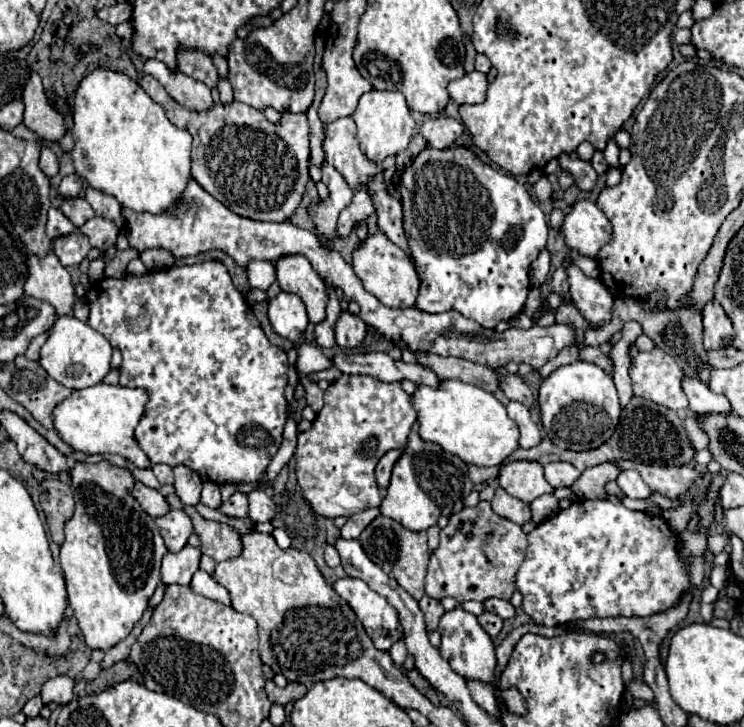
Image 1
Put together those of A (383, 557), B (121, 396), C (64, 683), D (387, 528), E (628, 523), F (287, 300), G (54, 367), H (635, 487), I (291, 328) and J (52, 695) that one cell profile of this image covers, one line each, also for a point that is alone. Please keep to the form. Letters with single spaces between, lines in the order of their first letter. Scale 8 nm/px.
A D
B
C J
E
F I
G
H

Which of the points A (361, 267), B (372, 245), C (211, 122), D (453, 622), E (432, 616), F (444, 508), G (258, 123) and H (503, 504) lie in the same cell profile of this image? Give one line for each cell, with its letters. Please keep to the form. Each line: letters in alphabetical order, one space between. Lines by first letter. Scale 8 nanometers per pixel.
A B
C G
D
E
F
H

